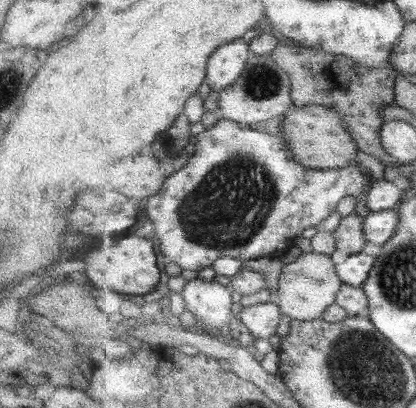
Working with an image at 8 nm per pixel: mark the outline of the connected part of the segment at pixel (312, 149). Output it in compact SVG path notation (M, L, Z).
M293 104L282 122L282 134L279 136L288 142L297 162L315 170L324 170L331 175L338 175L343 167L355 164L360 151L360 144L353 138L342 118L344 116L340 112L328 106L299 107Z

